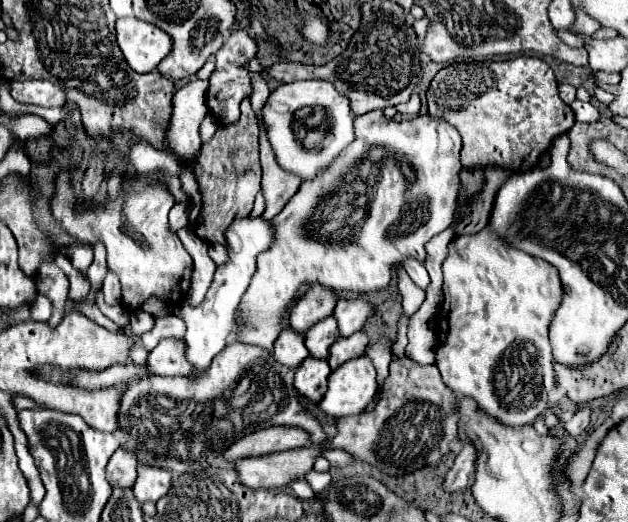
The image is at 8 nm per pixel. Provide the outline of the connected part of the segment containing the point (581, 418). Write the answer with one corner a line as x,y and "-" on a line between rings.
585,407
585,409
579,409
571,419
567,419
565,429
567,429
567,433
569,433
571,437
577,437
581,431
587,429
587,425
589,425
589,413
591,413
591,411

